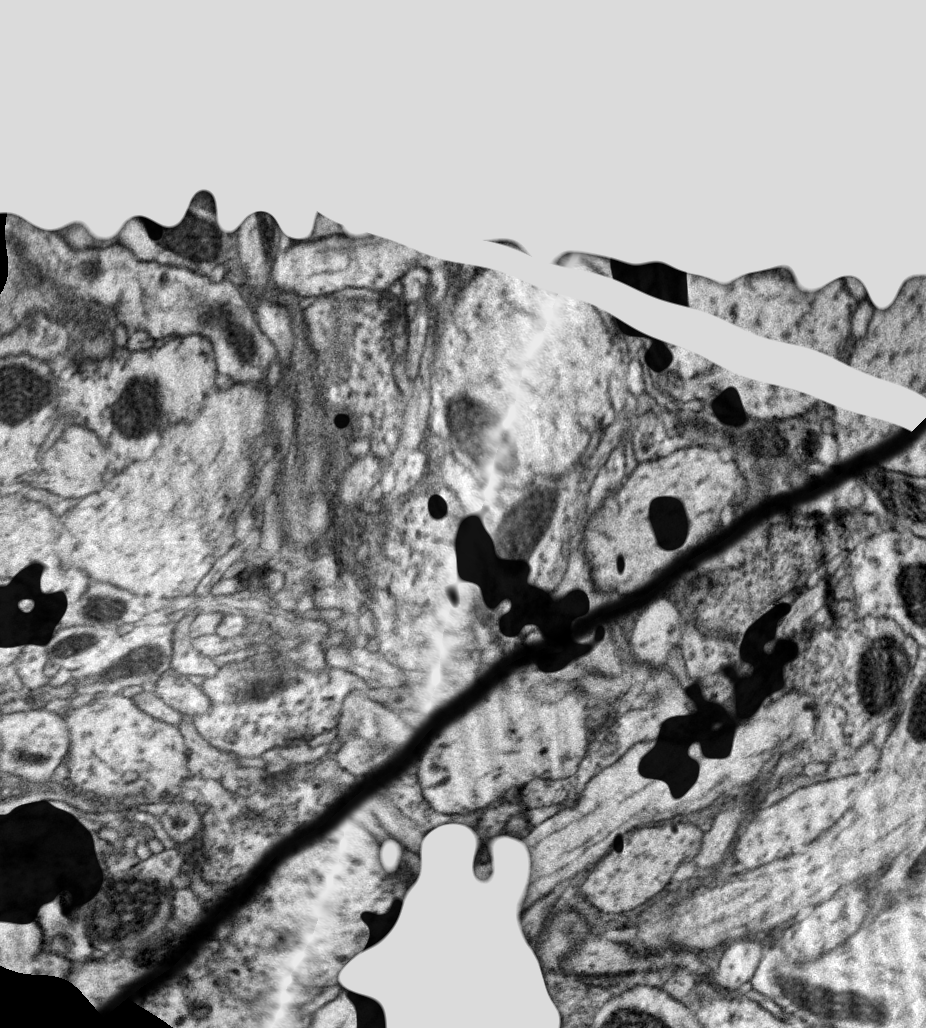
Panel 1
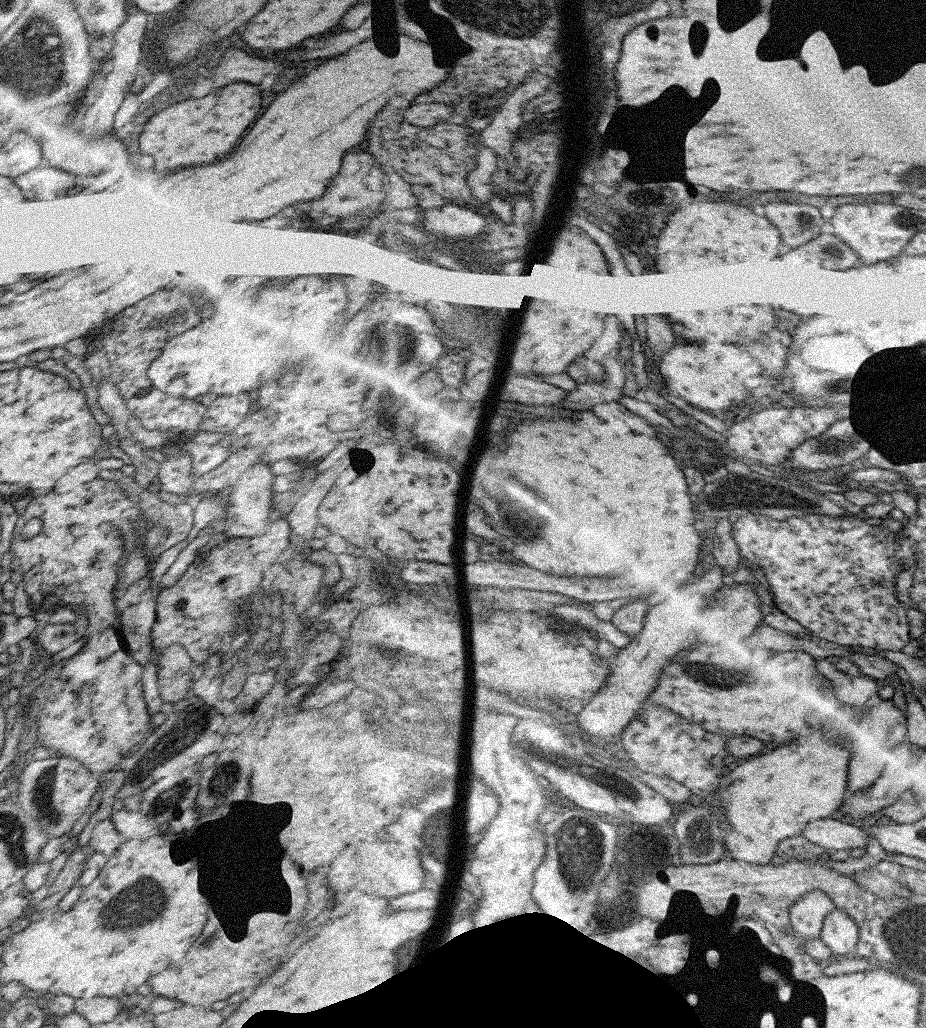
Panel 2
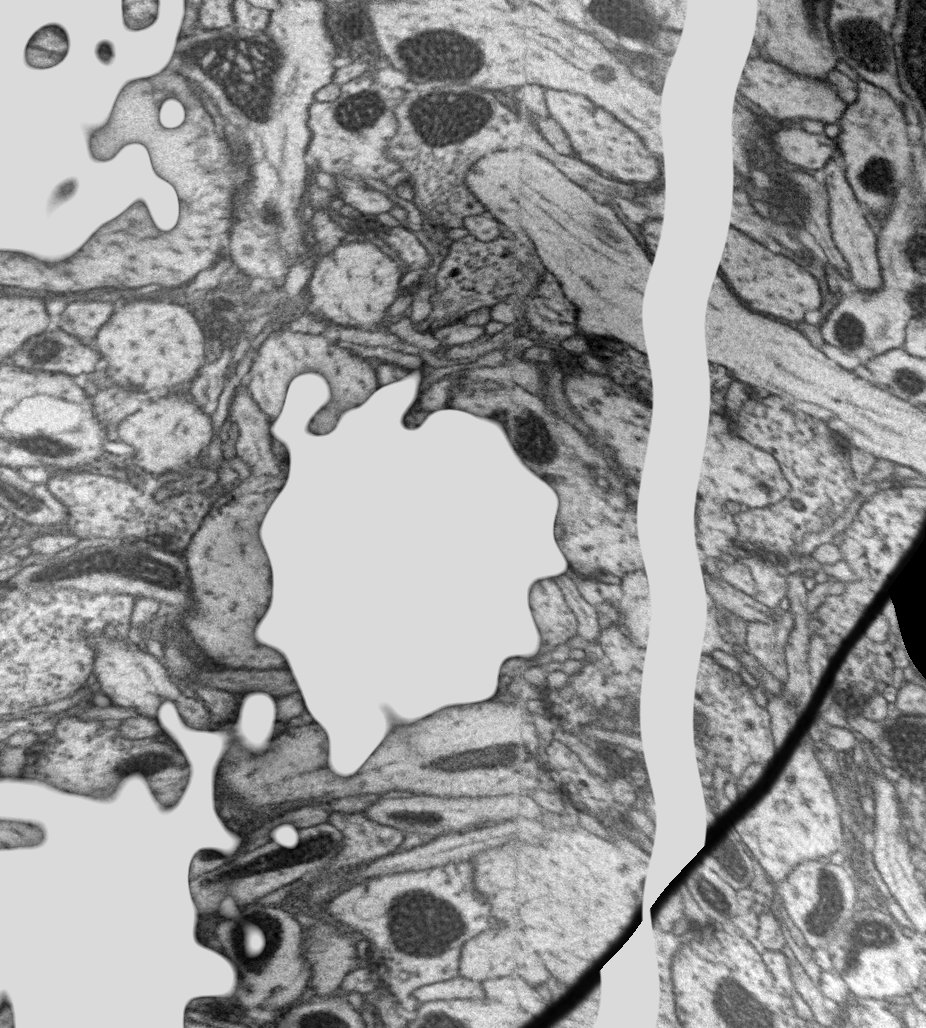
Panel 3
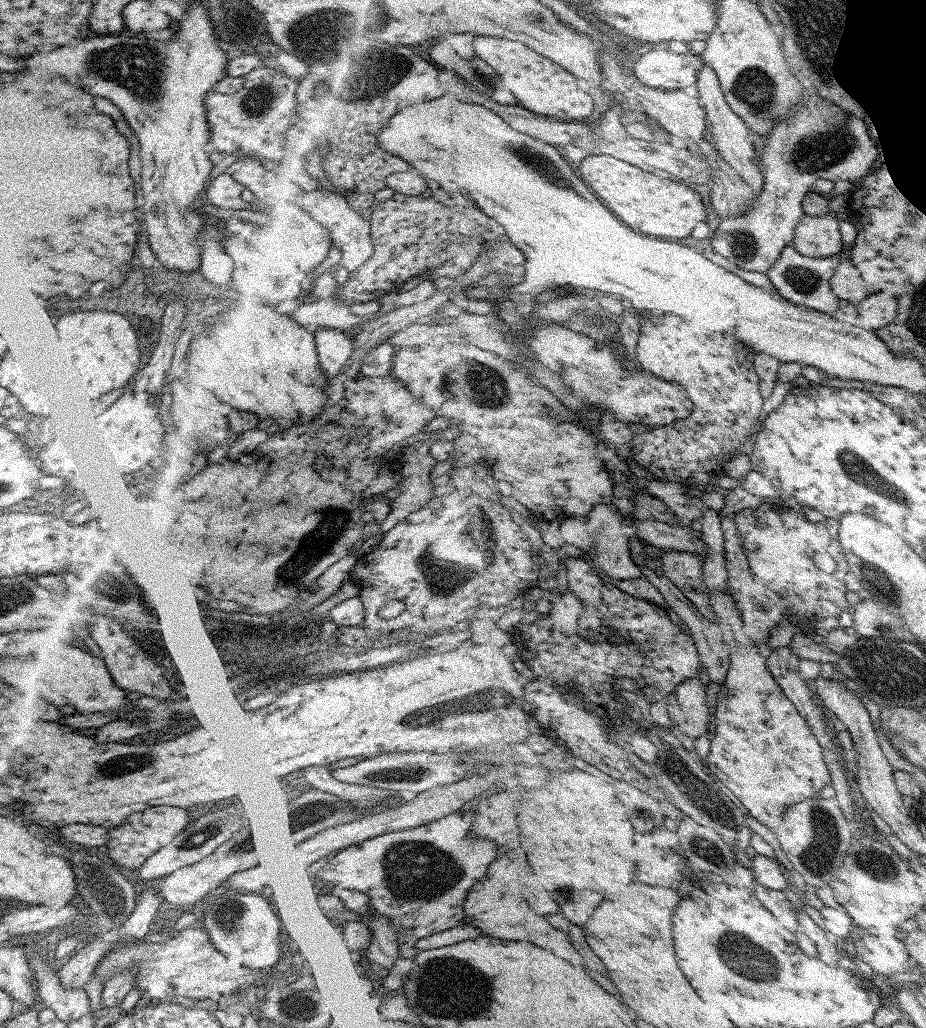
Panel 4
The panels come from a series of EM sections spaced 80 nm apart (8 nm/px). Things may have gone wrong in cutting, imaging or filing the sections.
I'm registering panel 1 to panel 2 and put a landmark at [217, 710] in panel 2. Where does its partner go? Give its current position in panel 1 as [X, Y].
[166, 650]

